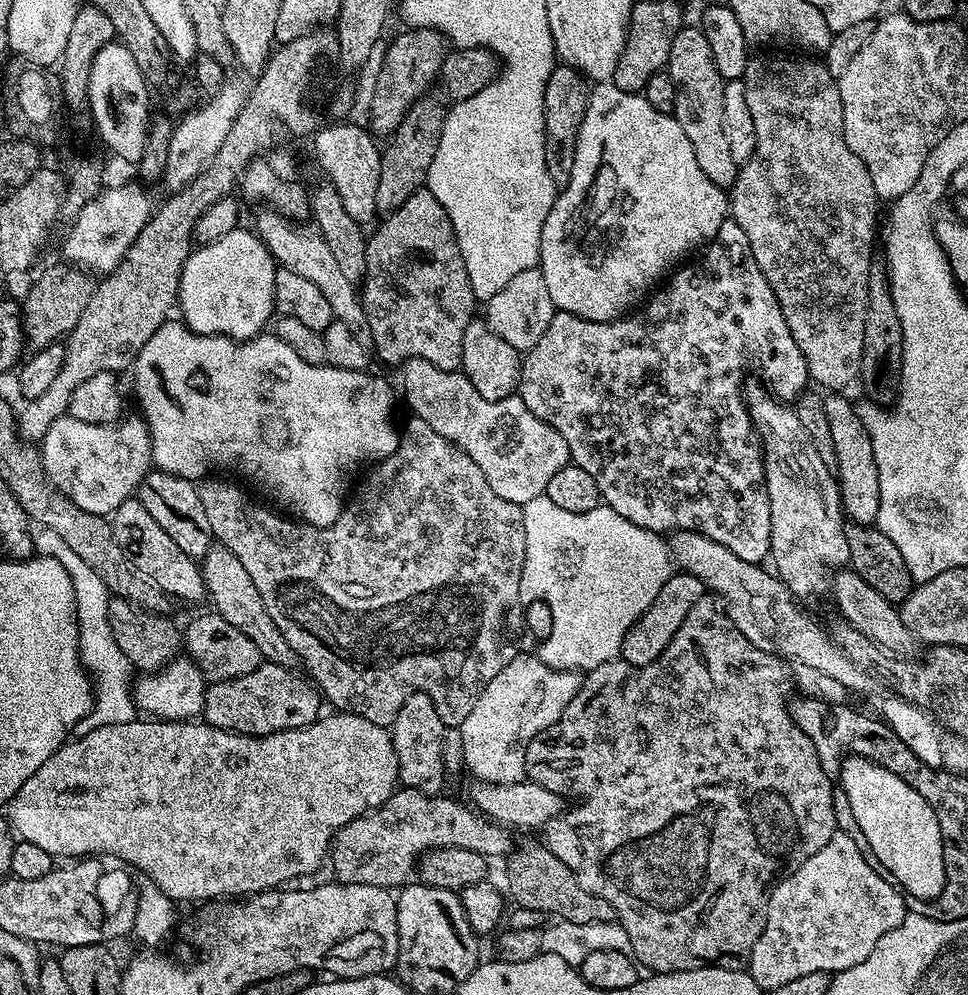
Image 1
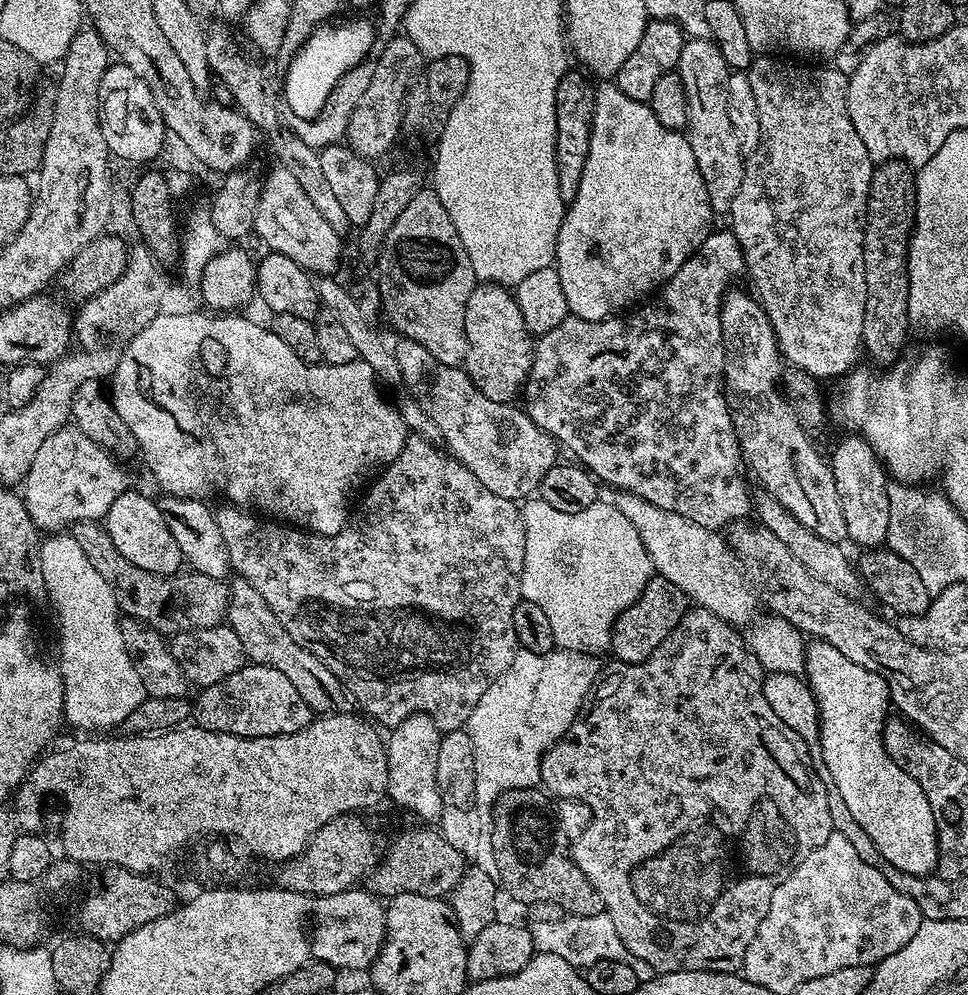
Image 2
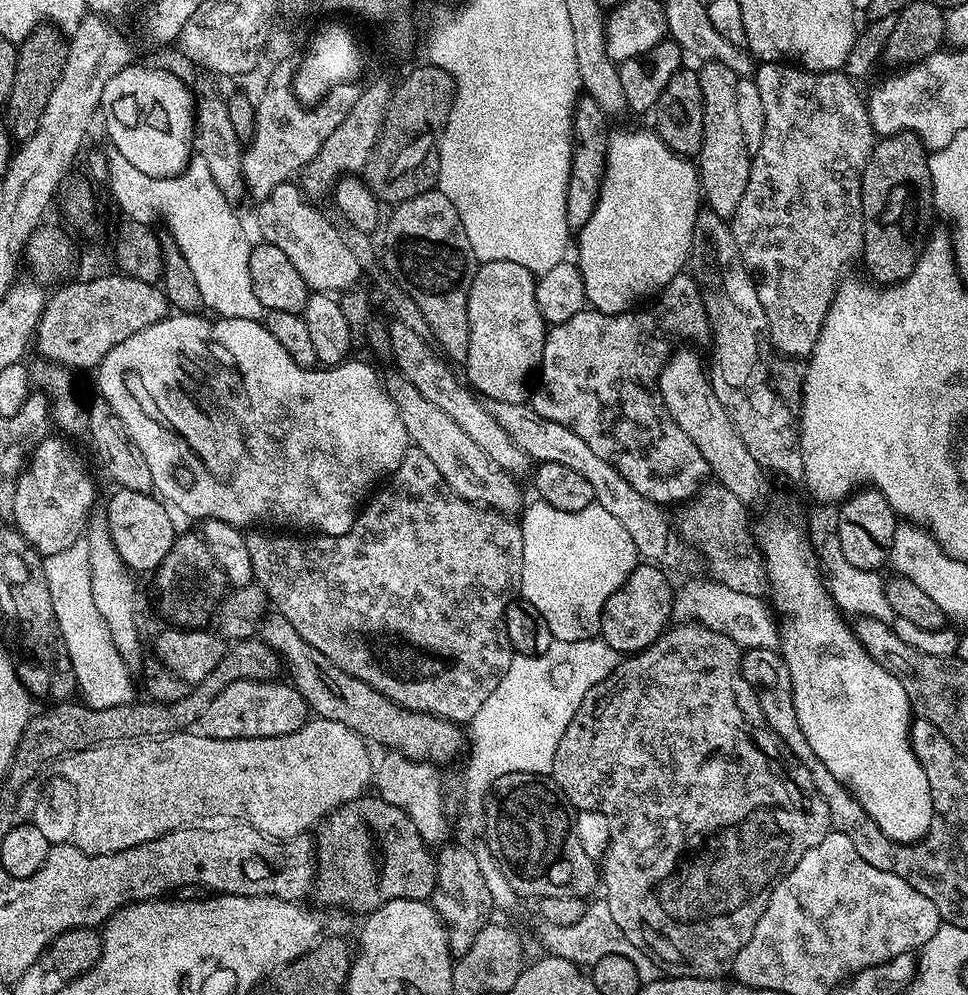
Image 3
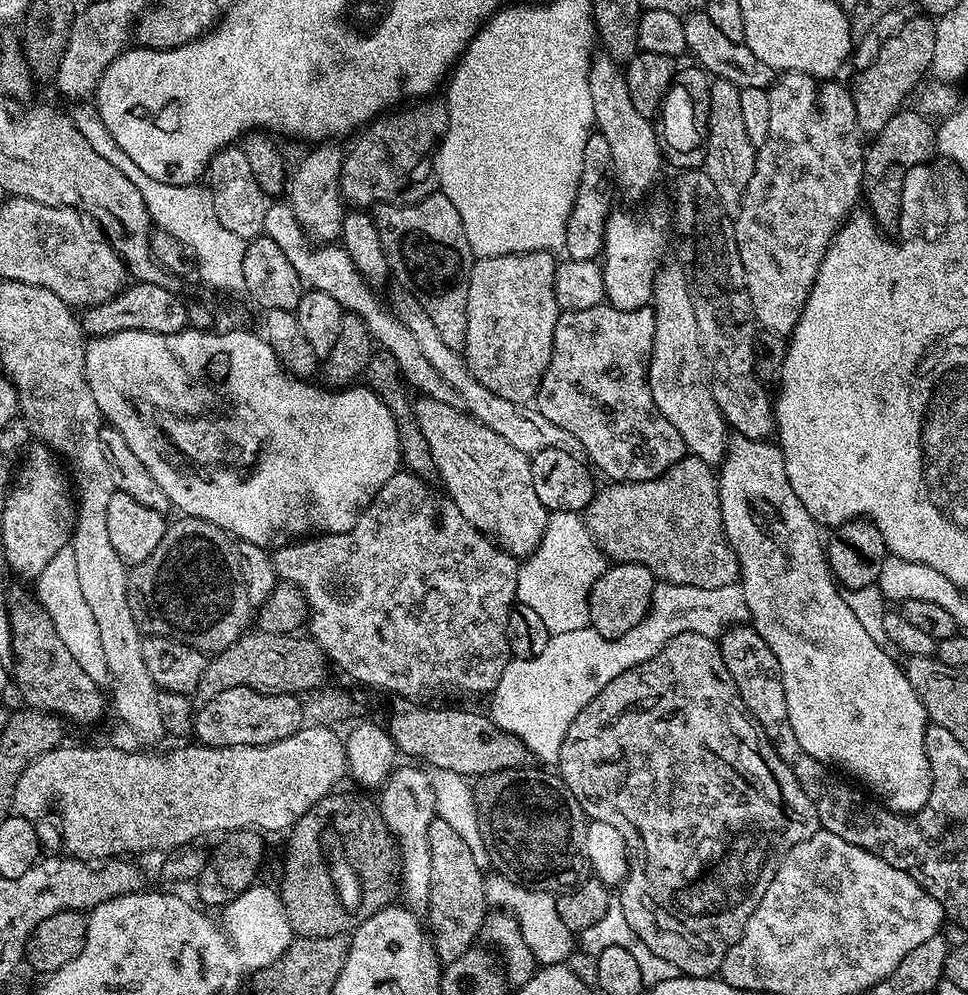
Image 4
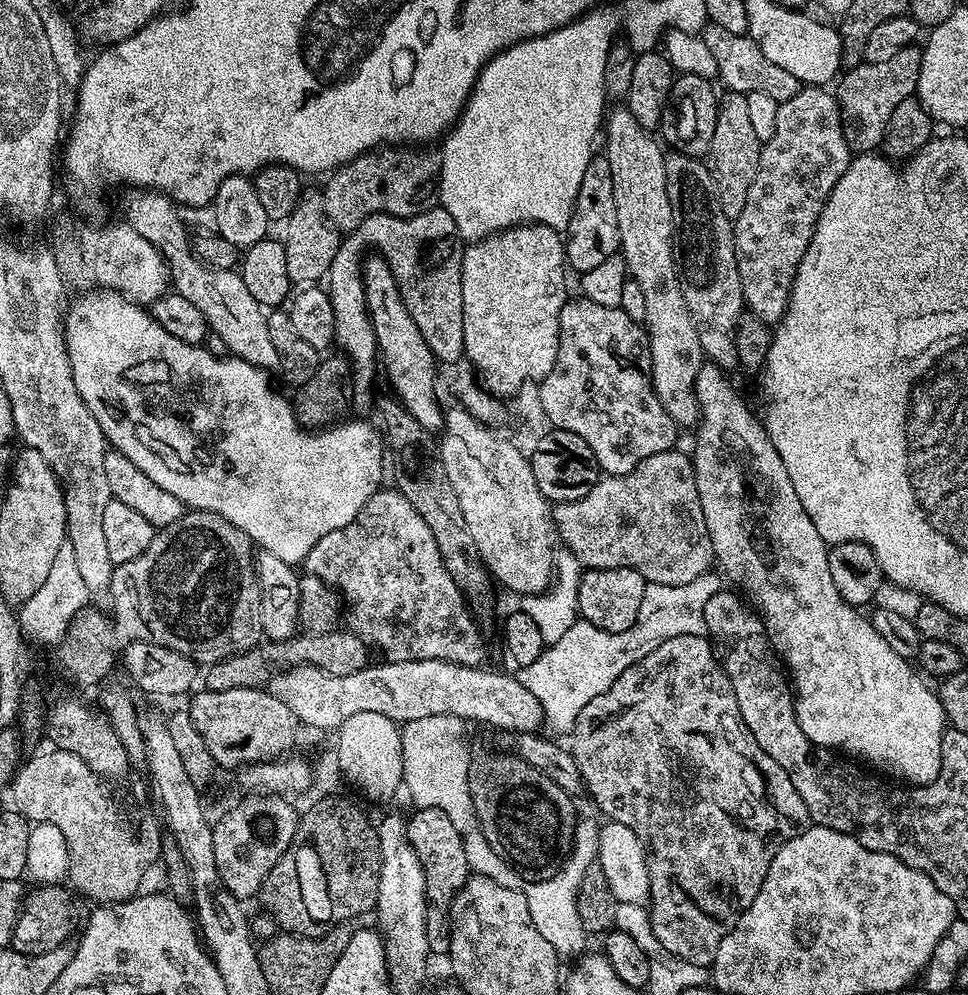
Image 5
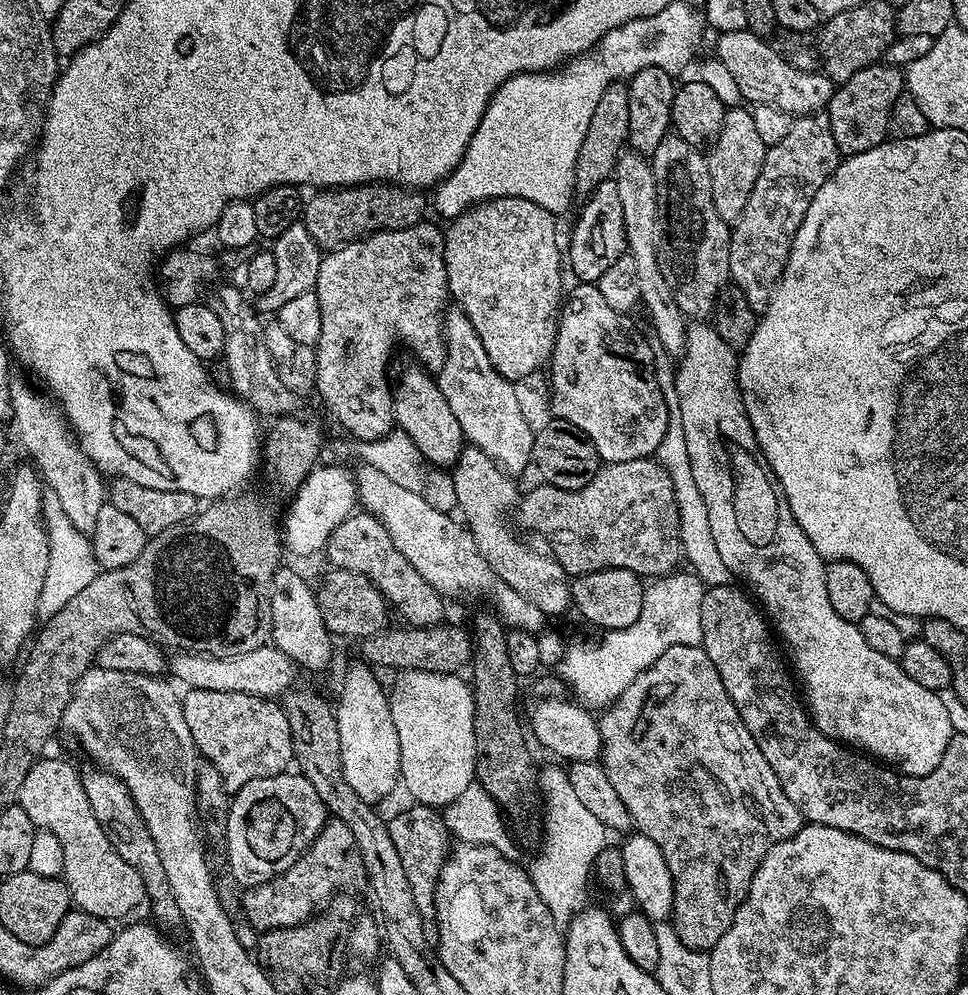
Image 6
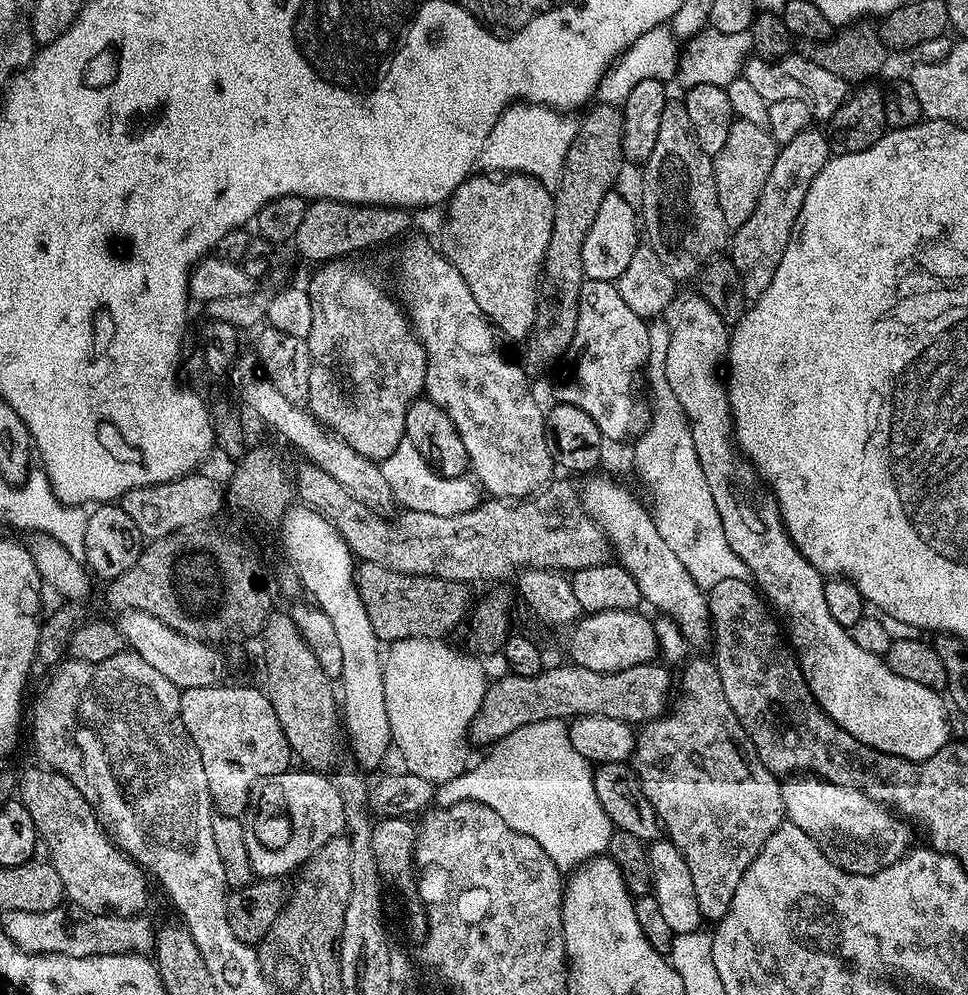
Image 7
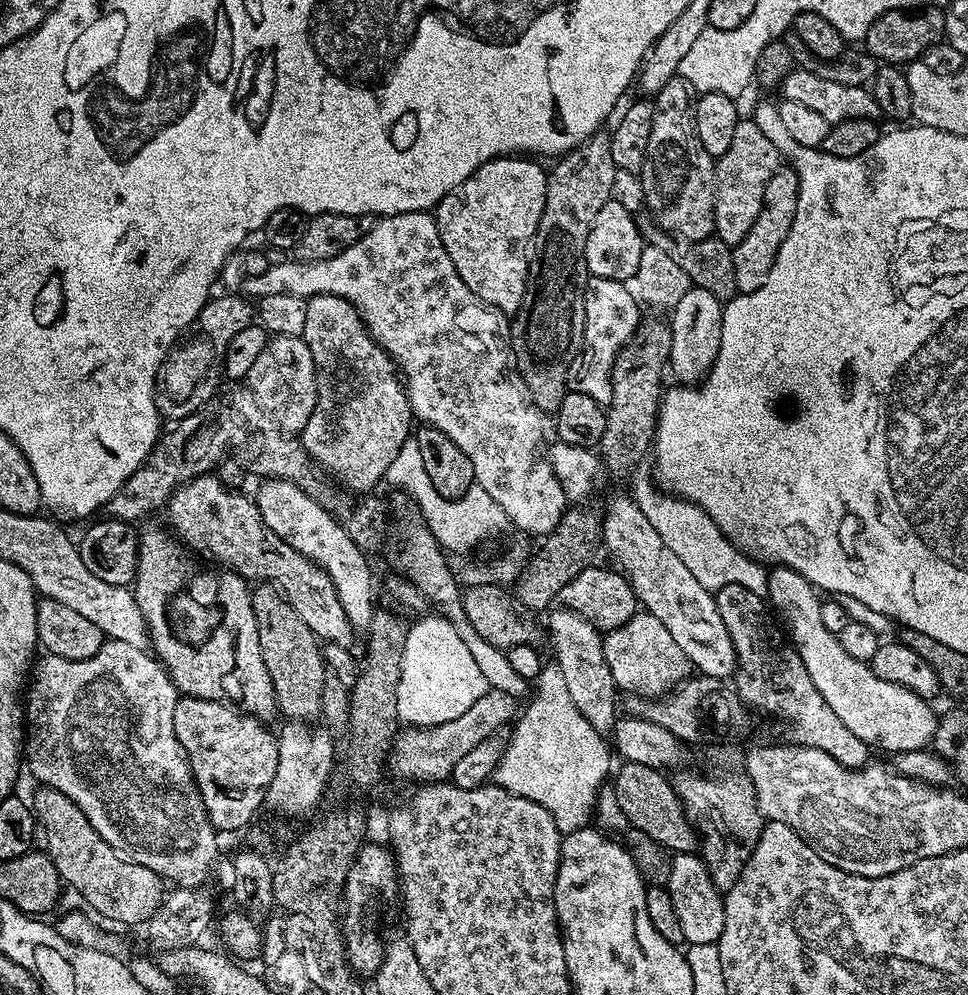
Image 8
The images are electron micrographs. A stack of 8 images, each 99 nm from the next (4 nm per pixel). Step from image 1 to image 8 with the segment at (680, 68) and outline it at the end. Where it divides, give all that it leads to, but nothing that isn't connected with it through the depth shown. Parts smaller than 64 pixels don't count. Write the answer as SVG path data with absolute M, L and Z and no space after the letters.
M742 118L738 126L734 126L734 138L726 154L716 160L715 239L734 246L742 242L746 234L750 234L750 226L754 226L754 218L758 218L758 210L762 210L762 194L766 194L766 182L774 178L780 167L782 157L774 142L770 142L770 138L758 130L751 118Z

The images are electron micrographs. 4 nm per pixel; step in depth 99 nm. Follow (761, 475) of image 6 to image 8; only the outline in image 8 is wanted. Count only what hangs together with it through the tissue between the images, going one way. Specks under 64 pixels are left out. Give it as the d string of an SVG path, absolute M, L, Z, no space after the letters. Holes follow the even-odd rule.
M693 287L670 309L670 372L677 376L679 383L692 386L707 376L712 364L718 358L718 350L722 342L722 301L714 298L710 290ZM776 566L769 571L768 578L767 603L782 621L796 653L806 662L806 670L818 694L826 698L826 706L838 714L838 719L869 746L877 744L892 753L927 749L936 736L938 723L938 712L932 709L933 705L894 682L886 682L886 678L878 678L871 663L863 664L858 658L850 658L850 654L842 650L839 635L826 630L820 609L821 597L802 574Z

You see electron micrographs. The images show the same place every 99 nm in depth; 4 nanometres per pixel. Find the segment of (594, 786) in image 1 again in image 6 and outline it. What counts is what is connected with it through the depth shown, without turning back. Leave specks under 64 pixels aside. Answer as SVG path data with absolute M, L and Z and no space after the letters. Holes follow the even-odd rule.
M699 644L670 646L670 650L666 650L666 654L662 654L649 668L642 670L642 674L638 674L638 678L634 678L634 682L630 682L630 686L626 686L626 690L620 692L620 697L599 713L598 723L600 725L602 767L604 773L610 778L610 786L614 786L614 790L618 790L618 798L622 798L626 810L632 815L635 831L658 844L665 856L666 864L669 866L673 878L673 906L670 923L675 928L678 938L688 948L710 950L716 945L718 938L722 938L722 934L726 934L730 922L734 922L734 914L746 898L746 894L750 890L750 882L754 878L762 858L775 844L790 838L798 829L803 828L806 821L801 816L798 806L794 806L794 802L790 802L790 798L786 798L786 790L782 790L782 786L778 782L778 774L774 774L774 770L770 770L770 762L766 762L766 758L762 758L762 750L758 750L750 730L746 730L746 726L738 714L734 702L730 702L730 694L726 694L726 686L722 686L722 678L718 678L718 670L714 670L714 662L710 662L710 658ZM656 692L664 693L656 700Z

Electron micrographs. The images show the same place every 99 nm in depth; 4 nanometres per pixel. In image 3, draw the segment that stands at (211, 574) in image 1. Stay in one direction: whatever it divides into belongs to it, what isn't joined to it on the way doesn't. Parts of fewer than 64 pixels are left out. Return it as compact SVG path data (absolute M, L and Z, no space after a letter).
M279 614L265 615L258 628L259 639L280 657L286 672L289 672L290 683L302 694L309 709L319 719L343 722L350 730L357 732L365 742L381 744L384 750L400 752L412 760L425 760L427 764L445 766L460 751L466 748L466 732L459 724L446 718L438 718L425 712L411 712L398 706L389 696L383 696L374 686L346 674L326 654L314 650Z

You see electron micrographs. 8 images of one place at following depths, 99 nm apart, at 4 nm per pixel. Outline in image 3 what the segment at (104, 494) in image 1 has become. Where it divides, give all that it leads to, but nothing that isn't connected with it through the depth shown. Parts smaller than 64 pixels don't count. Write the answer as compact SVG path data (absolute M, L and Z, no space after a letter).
M49 434L34 451L31 460L24 465L24 472L18 478L18 490L14 490L14 506L10 517L11 523L20 531L22 538L34 546L34 550L47 558L74 546L83 537L92 509L97 507L96 484L92 481L92 472L71 439L60 434Z

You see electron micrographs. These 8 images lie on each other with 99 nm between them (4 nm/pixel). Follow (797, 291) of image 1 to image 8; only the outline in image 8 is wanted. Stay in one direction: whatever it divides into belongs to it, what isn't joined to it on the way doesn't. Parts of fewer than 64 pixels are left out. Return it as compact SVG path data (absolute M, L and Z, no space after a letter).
M782 166L766 182L766 194L762 194L762 210L758 210L758 218L754 218L754 226L750 226L750 234L742 238L732 248L734 258L734 282L737 293L753 292L766 286L766 278L770 270L774 270L774 262L778 258L778 250L782 250L782 242L790 234L790 226L794 226L794 214L798 210L798 190L800 175L791 166Z

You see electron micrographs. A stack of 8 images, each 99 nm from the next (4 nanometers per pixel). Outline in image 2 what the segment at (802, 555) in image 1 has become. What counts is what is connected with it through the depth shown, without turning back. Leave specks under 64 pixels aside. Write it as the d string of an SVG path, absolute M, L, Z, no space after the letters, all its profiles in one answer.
M729 290L720 303L726 353L724 397L736 440L740 443L741 457L751 475L753 472L760 479L759 487L773 496L791 516L798 518L806 530L818 534L818 538L847 541L846 518L842 518L842 502L838 502L829 461L816 453L813 437L798 426L794 410L790 410L784 400L778 383L782 357L776 335L759 300L745 292Z

